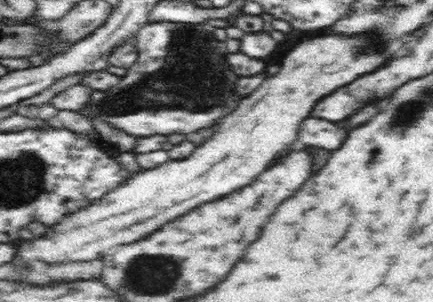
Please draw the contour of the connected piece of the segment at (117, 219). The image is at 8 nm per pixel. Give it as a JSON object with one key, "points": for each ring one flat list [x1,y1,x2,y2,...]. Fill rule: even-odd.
{"points":[[330,34,322,38,312,38,306,42,300,42,290,50,284,60,282,68,276,76,266,78,262,86,254,92,244,96,238,108,227,114,221,123,214,128,212,136,202,144,195,147,192,156,186,160,172,160,154,167,153,169,143,169,140,172,129,176,130,180,123,185,117,186,118,190,109,190,100,202,92,203,84,210,78,210,76,214,68,214,64,222,48,228,44,238,36,238,34,242,16,242,18,246,18,260,20,262,80,262,80,260,96,260,98,256,106,254,110,248,116,248,120,244,136,242,154,230,160,230,162,224,172,222,174,218,188,214,192,208,198,208,204,202,218,200,220,196,228,196,248,184,252,184,268,166,272,158,278,158,276,154,286,150,288,144,296,142,298,128,302,120,310,118,310,112,322,100,324,96,332,94,334,90,354,82,360,78,358,74,370,74,382,68,390,56,388,56,388,44,380,44,380,48,374,54,364,54,364,48,370,44,368,36,340,36,340,34]]}

